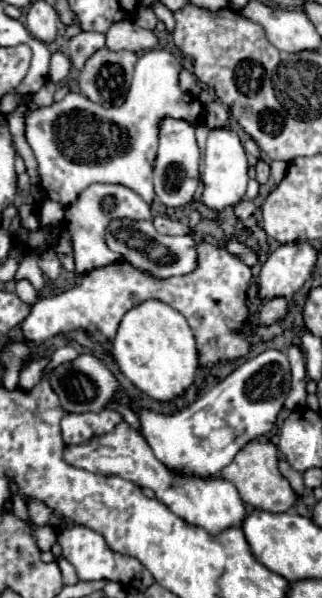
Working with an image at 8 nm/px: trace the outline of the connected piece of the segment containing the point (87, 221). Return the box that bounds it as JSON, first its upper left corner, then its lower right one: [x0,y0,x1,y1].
[64,183,152,275]

